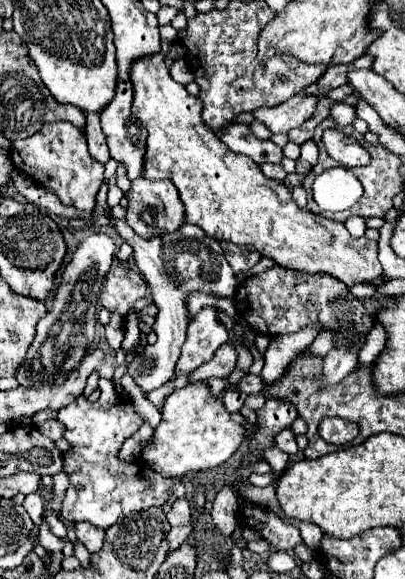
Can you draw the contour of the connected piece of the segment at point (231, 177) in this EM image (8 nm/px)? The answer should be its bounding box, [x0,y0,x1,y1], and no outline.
[131,54,383,286]

